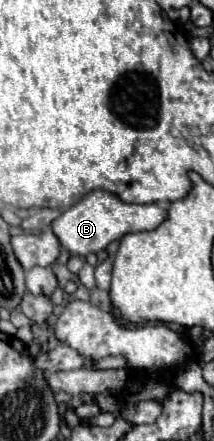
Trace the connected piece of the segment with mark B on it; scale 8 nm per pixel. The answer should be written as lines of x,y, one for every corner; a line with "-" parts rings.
93,190
53,222
53,232
65,250
75,256
87,256
89,252
105,250
109,242
121,240
125,234
155,230
165,218
167,210
157,204
127,204
107,190

